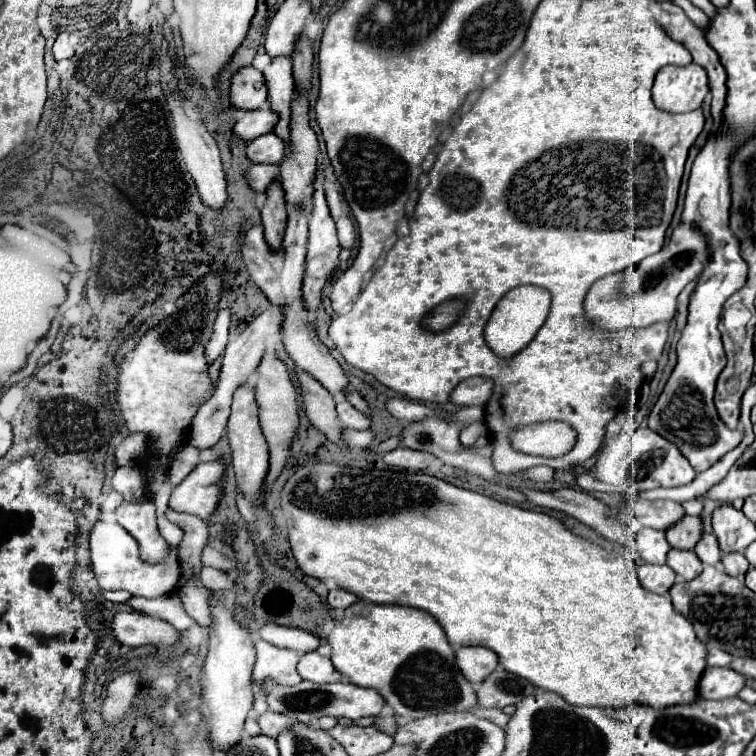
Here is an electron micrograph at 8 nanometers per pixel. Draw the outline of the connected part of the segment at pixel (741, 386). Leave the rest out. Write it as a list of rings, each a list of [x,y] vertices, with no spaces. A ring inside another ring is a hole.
[[[748,337],[742,347],[724,347],[724,351],[728,355],[728,363],[718,377],[714,405],[722,423],[728,429],[736,429],[740,417],[740,397],[748,387],[754,365],[752,337]]]

